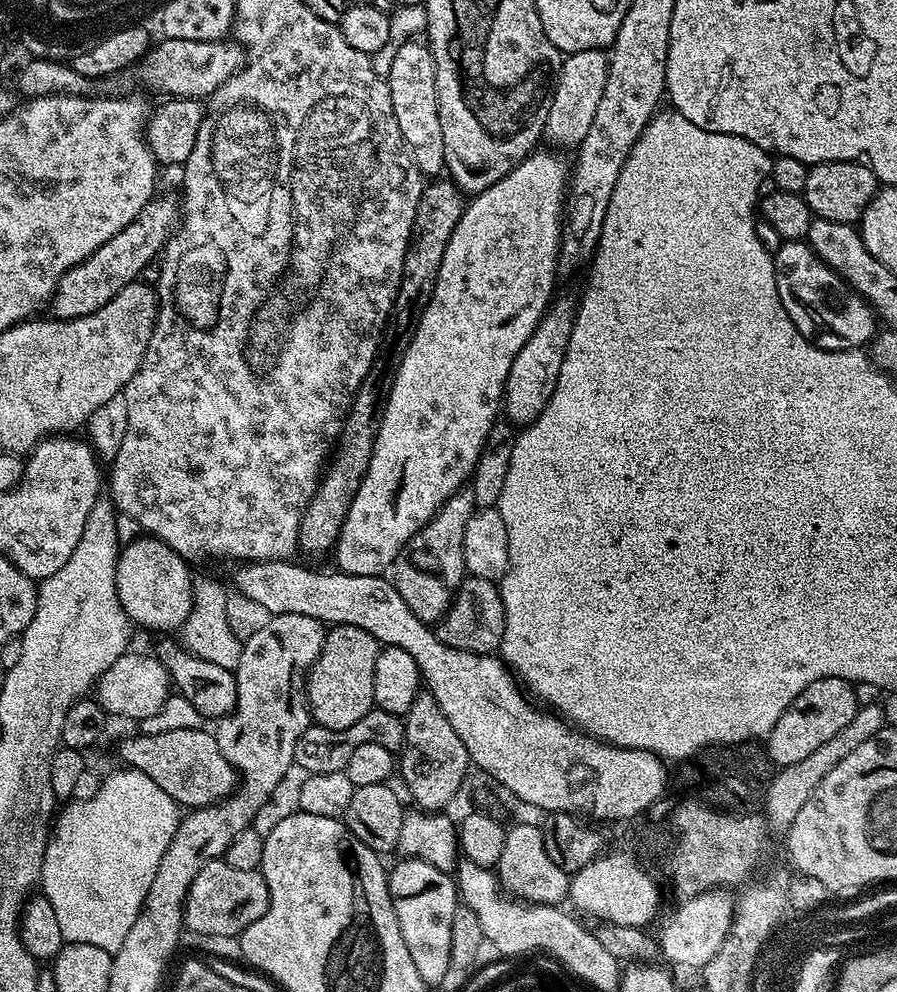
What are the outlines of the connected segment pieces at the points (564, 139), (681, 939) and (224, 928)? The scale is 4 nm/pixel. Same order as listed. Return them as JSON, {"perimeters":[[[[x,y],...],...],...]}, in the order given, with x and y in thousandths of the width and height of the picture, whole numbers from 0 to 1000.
{"perimeters":[[[[644,50],[632,53],[628,57],[624,72],[620,75],[620,84],[615,91],[613,115],[609,119],[606,137],[621,150],[641,150],[653,139],[658,126],[662,124],[662,114],[667,111],[667,103],[671,99],[671,91],[676,91],[676,75],[678,74],[678,52],[662,50]]],[[[795,897],[764,906],[759,910],[763,912],[741,929],[740,936],[737,938],[736,944],[734,943],[735,963],[740,963],[747,971],[759,972],[763,976],[784,977],[785,972],[792,970],[792,966],[796,966],[796,962],[800,962],[805,950],[814,943],[816,938],[818,907],[815,907],[809,900],[810,898],[807,897]]],[[[246,865],[225,873],[221,885],[214,890],[205,911],[205,929],[211,941],[263,946],[279,933],[279,929],[288,929],[298,916],[299,894],[294,882],[288,877],[264,877]]]]}

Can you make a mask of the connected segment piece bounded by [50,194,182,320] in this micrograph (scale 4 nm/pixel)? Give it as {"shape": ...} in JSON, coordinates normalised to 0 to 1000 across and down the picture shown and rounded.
{"shape":[[[171,197],[169,203],[159,210],[123,244],[109,248],[100,260],[96,260],[87,268],[82,268],[74,274],[65,284],[62,297],[56,303],[61,322],[81,323],[91,321],[96,317],[105,317],[105,313],[114,313],[123,300],[127,300],[143,286],[151,286],[157,281],[161,269],[169,261],[177,259],[186,248],[192,235],[201,228],[203,221],[203,206],[200,201],[192,198]]]}

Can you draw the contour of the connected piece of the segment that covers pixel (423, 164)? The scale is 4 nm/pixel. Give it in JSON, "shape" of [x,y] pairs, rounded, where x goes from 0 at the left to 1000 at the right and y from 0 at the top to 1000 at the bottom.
{"shape":[[[460,38],[443,43],[439,48],[439,55],[435,63],[435,75],[431,77],[433,90],[435,91],[435,103],[439,107],[439,119],[444,123],[444,131],[448,131],[448,139],[450,140],[450,146],[458,152],[459,162],[464,165],[464,170],[468,173],[468,176],[474,179],[486,179],[496,172],[495,167],[495,144],[493,143],[493,123],[488,119],[488,91],[486,90],[486,68],[484,67],[484,58],[482,52],[477,48],[476,43],[472,39]]]}

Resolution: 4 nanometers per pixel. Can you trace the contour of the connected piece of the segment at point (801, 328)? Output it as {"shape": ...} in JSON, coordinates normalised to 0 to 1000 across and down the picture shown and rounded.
{"shape":[[[876,242],[870,251],[860,259],[858,265],[865,270],[865,300],[874,309],[874,318],[883,330],[887,331],[903,347],[911,347],[926,355],[943,355],[959,353],[971,344],[979,334],[979,320],[972,314],[972,307],[959,299],[959,295],[946,290],[941,281],[929,272],[922,270],[907,256],[907,252],[896,242]]]}

